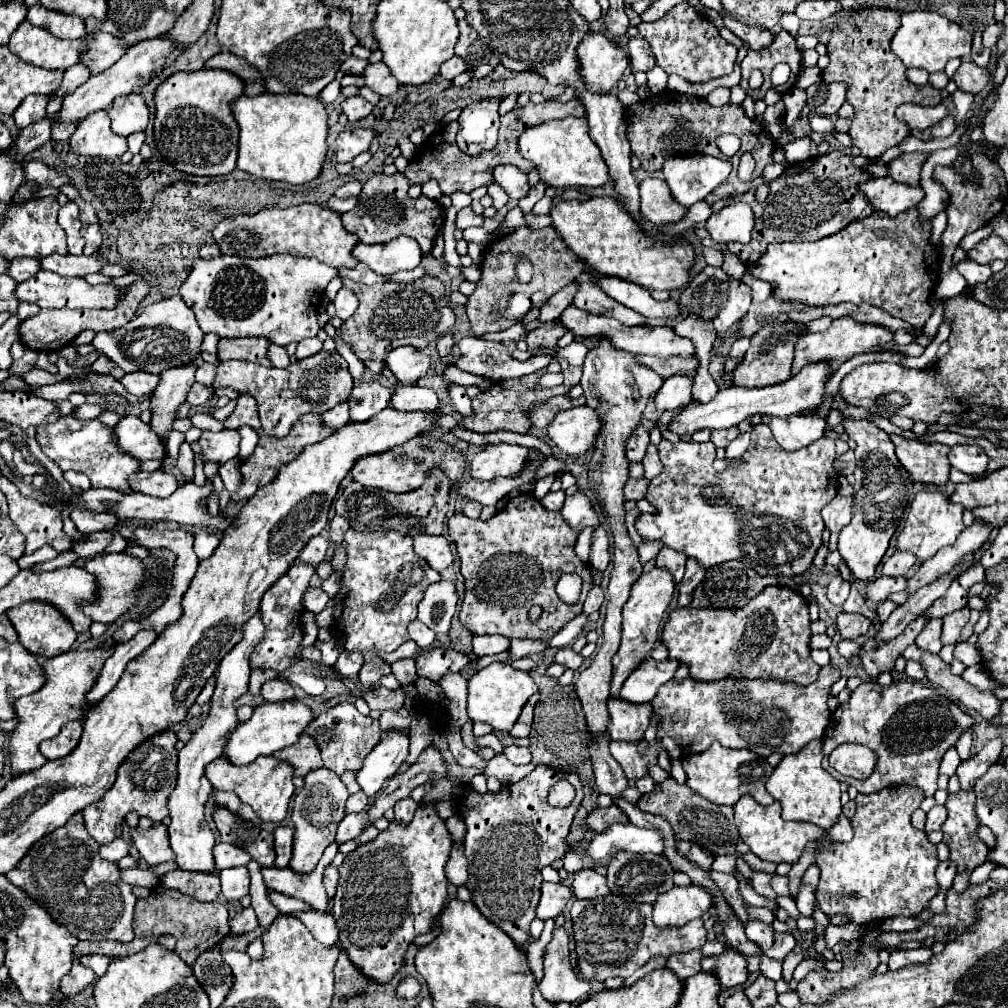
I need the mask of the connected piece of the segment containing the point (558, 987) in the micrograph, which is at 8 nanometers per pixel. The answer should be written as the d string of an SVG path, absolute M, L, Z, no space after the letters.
M563 927L553 929L553 939L543 953L543 979L539 991L547 1001L575 1003L591 989L589 981L581 979L569 961L569 937Z

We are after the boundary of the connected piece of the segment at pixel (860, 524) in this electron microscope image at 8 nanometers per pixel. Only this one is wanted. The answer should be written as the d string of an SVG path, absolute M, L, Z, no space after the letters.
M843 419L843 429L857 443L855 457L855 495L853 495L853 519L839 533L839 553L855 579L871 581L875 567L883 559L889 541L899 525L899 519L909 503L909 489L913 487L907 471L895 457L893 443L885 431L867 419Z

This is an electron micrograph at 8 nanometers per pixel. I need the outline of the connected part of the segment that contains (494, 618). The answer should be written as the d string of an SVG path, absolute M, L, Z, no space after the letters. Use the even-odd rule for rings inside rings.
M521 493L509 499L507 505L487 521L469 519L463 513L453 513L447 519L447 533L457 545L457 555L461 559L461 575L465 577L465 599L459 619L463 627L467 627L473 635L497 633L507 639L551 639L567 621L581 615L585 597L593 587L593 577L589 565L581 561L573 549L579 531L567 527L567 521L561 519L559 513L547 511L533 495ZM563 573L577 573L583 579L581 599L575 605L565 605L555 593L555 585ZM533 605L541 605L543 609L537 621L529 619L529 609Z

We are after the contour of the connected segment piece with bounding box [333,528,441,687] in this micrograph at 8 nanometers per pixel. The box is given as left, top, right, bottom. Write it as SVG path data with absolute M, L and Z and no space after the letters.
M350 528L345 533L345 543L347 565L343 585L335 595L337 609L333 631L343 633L347 651L363 653L365 665L359 673L359 683L371 687L383 675L391 673L391 667L379 661L377 651L395 651L401 643L409 641L407 625L417 617L419 599L423 599L423 591L431 583L437 583L441 575L415 555L409 535L399 535L397 531L361 533Z

